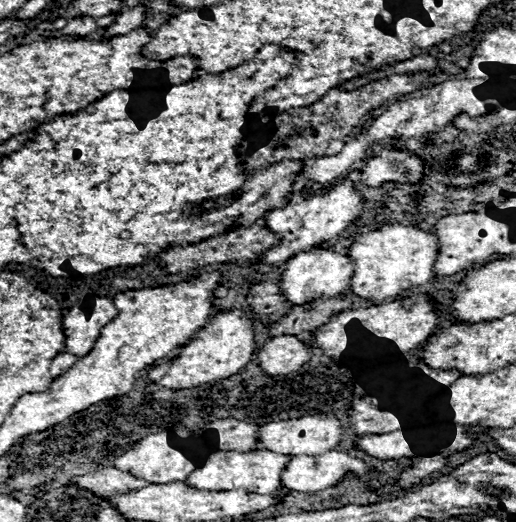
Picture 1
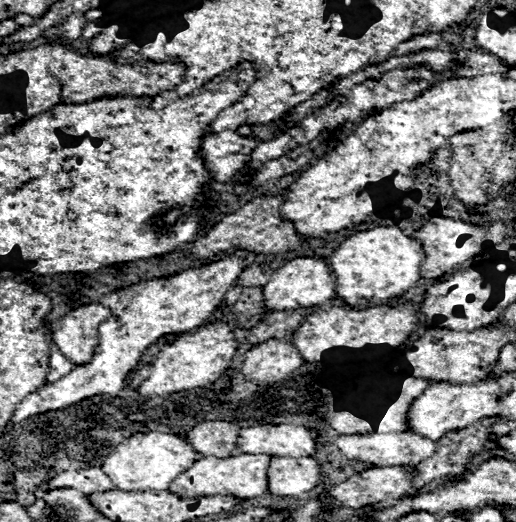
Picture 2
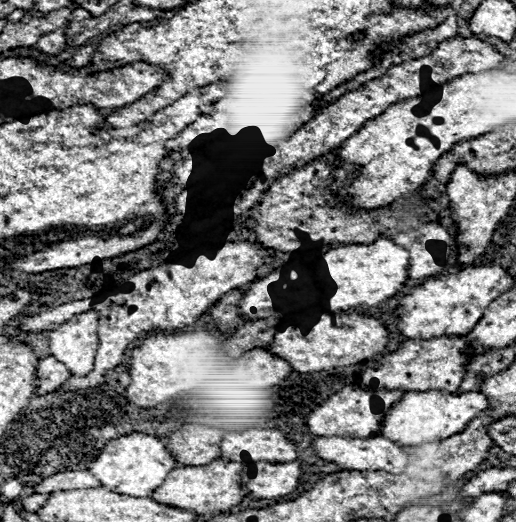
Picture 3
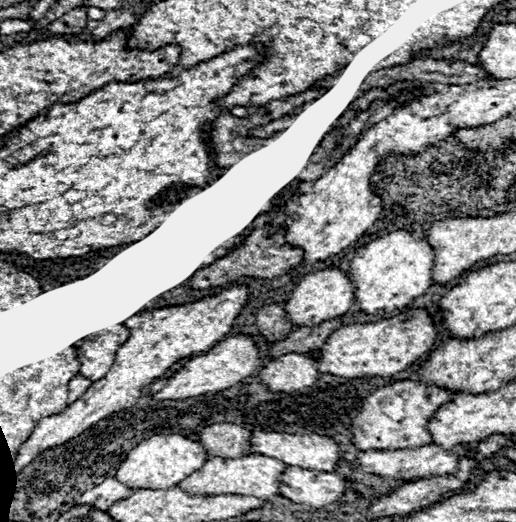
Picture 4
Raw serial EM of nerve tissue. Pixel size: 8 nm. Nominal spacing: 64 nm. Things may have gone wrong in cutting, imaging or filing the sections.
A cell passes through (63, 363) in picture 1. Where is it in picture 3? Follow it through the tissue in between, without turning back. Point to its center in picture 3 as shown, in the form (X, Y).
(52, 374)

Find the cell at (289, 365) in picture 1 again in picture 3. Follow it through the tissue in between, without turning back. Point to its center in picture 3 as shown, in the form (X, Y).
(257, 369)

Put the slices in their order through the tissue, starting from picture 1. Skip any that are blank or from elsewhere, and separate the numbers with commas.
1, 4, 2, 3

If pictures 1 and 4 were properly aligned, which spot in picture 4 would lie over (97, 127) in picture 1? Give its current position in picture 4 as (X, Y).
(92, 120)

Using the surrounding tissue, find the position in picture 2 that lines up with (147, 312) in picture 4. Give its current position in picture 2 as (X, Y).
(130, 290)

